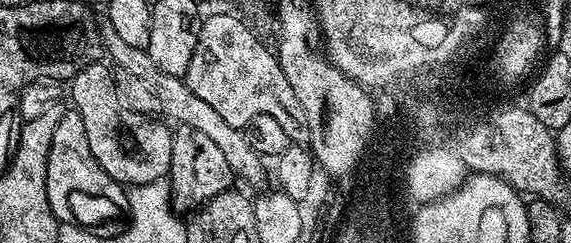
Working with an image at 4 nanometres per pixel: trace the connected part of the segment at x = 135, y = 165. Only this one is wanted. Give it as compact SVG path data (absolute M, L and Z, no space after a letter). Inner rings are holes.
M87 65L70 81L71 104L78 115L82 115L86 140L90 142L90 151L94 151L94 159L98 159L106 175L125 187L165 180L170 167L173 130L163 120L155 121L158 120L155 116L127 111L116 97L109 66L105 65Z

